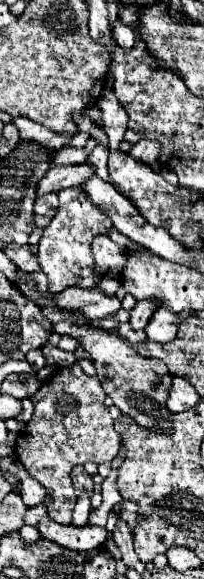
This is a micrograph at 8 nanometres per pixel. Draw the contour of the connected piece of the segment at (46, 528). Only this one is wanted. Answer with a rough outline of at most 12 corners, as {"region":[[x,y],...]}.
{"region":[[47,514],[37,530],[65,548],[87,552],[107,540],[99,526],[59,526]]}

